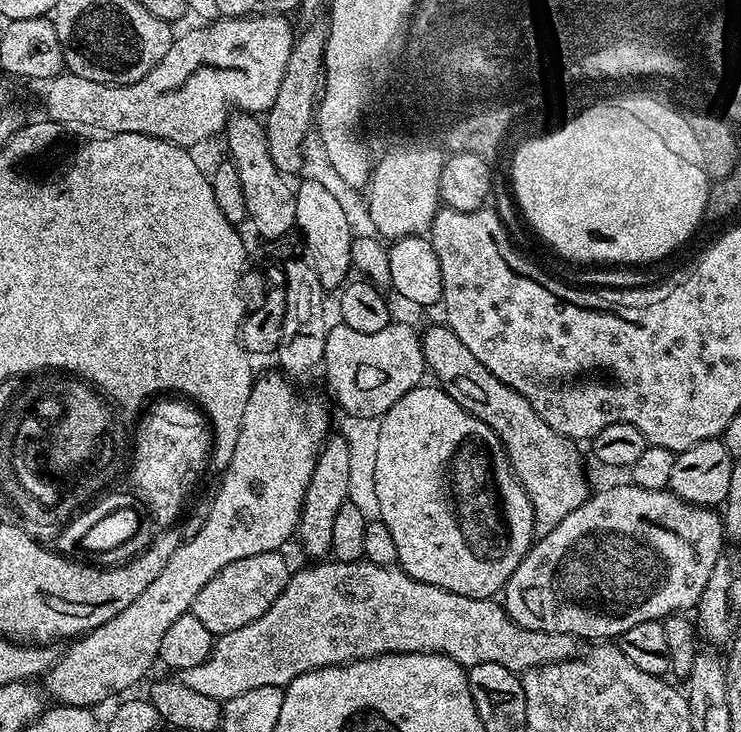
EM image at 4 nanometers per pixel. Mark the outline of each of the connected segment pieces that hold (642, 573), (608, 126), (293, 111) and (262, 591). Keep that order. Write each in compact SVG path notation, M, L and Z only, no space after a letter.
M631 482L616 484L613 488L602 489L601 492L593 491L584 504L574 510L574 514L566 514L566 518L562 518L562 522L558 522L558 526L554 526L550 534L539 537L533 543L532 549L522 558L522 562L518 562L514 574L510 574L510 578L505 582L502 603L508 617L531 632L542 630L550 634L579 636L584 642L604 642L609 638L618 638L623 632L630 630L630 626L638 626L638 622L663 621L666 616L684 614L695 609L696 603L702 598L702 590L706 590L706 582L710 582L710 570L714 570L718 558L724 555L725 551L724 518L715 507L691 504L682 497L675 496L670 490L648 490Z
M599 102L590 108L582 109L577 116L565 120L559 126L545 131L545 136L532 136L525 144L516 148L512 156L512 188L516 191L515 207L526 221L554 251L568 260L577 260L580 266L652 266L655 260L664 260L675 248L680 248L692 236L692 231L705 219L708 210L708 190L710 177L703 167L691 165L685 159L677 159L668 151L653 131L641 126L627 107L619 108L613 102Z
M320 22L313 23L309 28L312 29L292 45L282 86L278 86L278 98L274 98L274 106L268 108L263 121L270 158L274 158L274 166L281 174L300 172L304 168L304 143L308 140L308 131L313 131L318 101L324 87L324 51L329 29Z
M267 552L230 562L230 566L218 570L218 574L214 574L214 578L210 578L210 582L198 590L198 598L194 598L192 603L191 615L196 616L198 622L202 622L202 626L212 632L213 637L238 630L238 626L246 626L262 618L262 614L274 606L278 594L282 594L288 585L290 567L282 557L280 552Z

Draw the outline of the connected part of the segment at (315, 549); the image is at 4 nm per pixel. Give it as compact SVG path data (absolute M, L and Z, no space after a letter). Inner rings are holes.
M329 435L320 446L320 453L314 462L314 474L310 474L310 486L304 495L304 505L300 511L298 540L304 552L312 558L324 558L329 555L334 538L334 517L338 510L349 503L348 491L352 488L352 448L344 436Z

